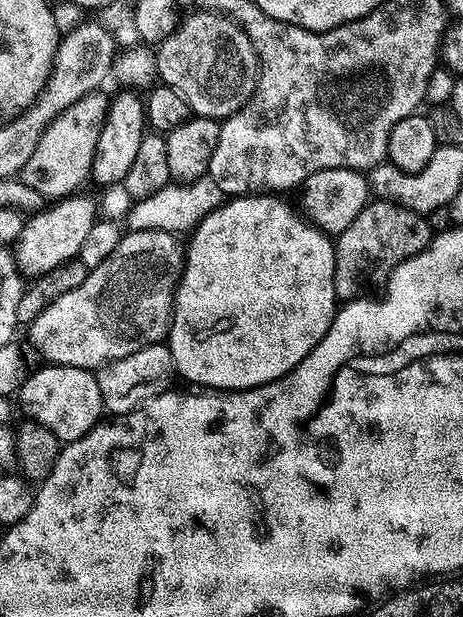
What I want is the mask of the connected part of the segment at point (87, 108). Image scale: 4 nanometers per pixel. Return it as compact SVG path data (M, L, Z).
M93 93L74 101L74 105L70 105L44 130L30 161L26 161L22 180L44 195L45 200L59 201L79 192L80 175L87 176L91 172L94 149L98 149L98 137L108 116L110 102L107 94L100 94L104 93Z

